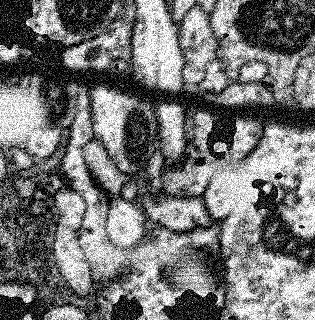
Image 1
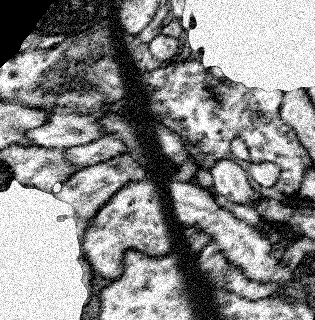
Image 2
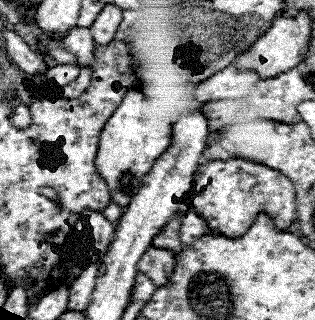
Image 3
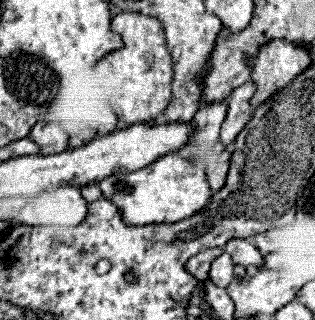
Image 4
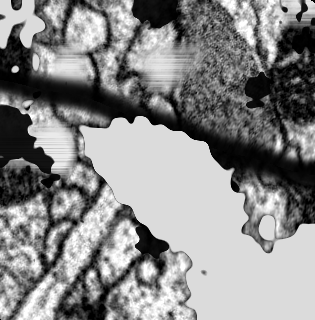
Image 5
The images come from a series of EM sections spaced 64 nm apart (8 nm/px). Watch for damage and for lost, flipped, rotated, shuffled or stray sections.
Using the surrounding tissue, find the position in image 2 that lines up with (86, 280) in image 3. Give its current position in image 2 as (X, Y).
(264, 225)

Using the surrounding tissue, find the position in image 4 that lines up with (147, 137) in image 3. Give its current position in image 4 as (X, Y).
(177, 175)

